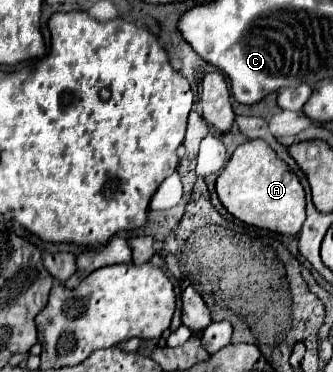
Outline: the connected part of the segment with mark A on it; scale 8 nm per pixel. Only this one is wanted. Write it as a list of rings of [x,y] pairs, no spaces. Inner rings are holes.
[[[247,140],[235,148],[217,178],[217,196],[237,220],[277,234],[295,236],[305,222],[305,192],[299,178],[263,140]]]

